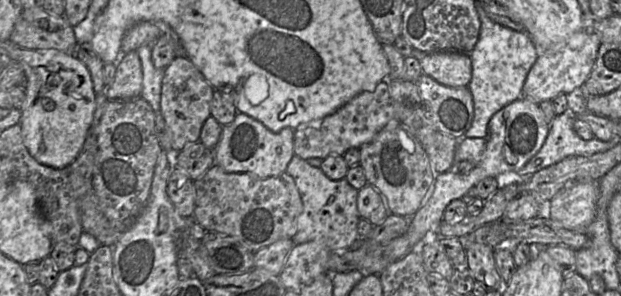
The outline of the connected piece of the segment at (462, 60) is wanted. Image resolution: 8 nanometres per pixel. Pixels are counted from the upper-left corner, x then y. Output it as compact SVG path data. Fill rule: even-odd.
M454 51L428 53L420 61L422 73L438 83L451 87L467 87L472 77L469 54Z

